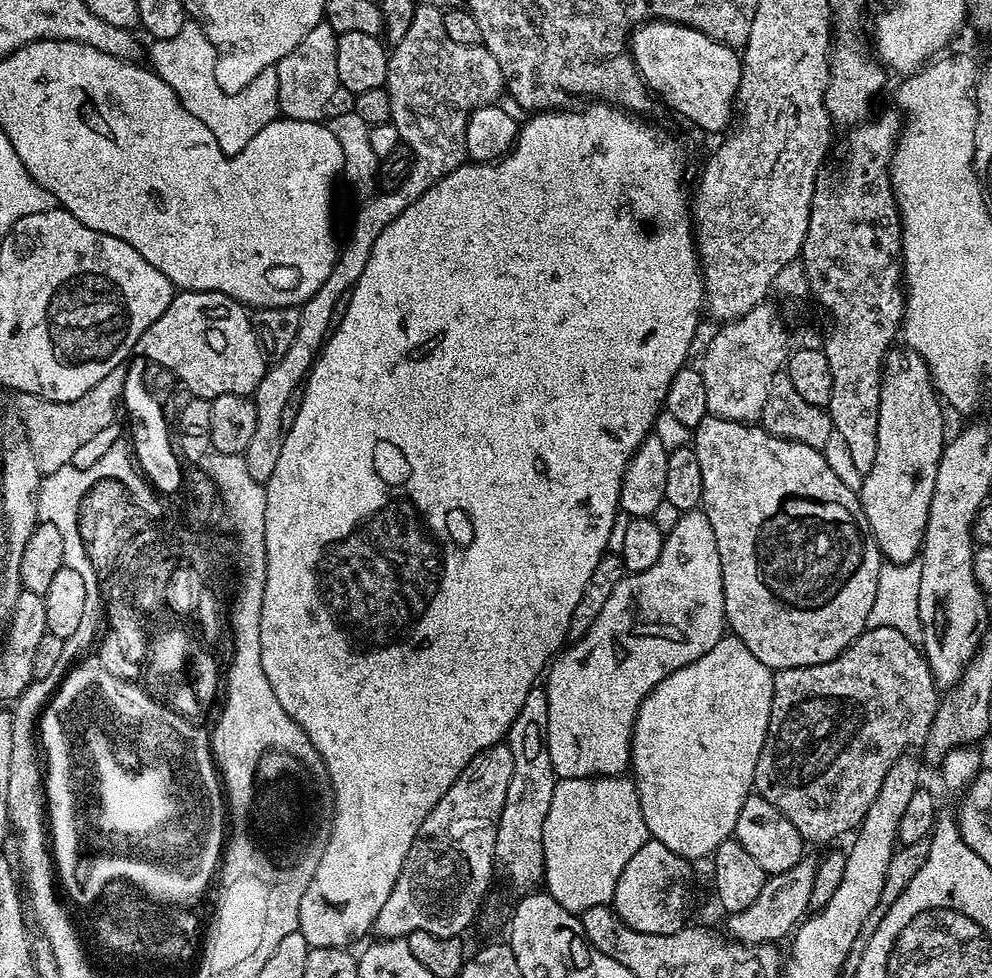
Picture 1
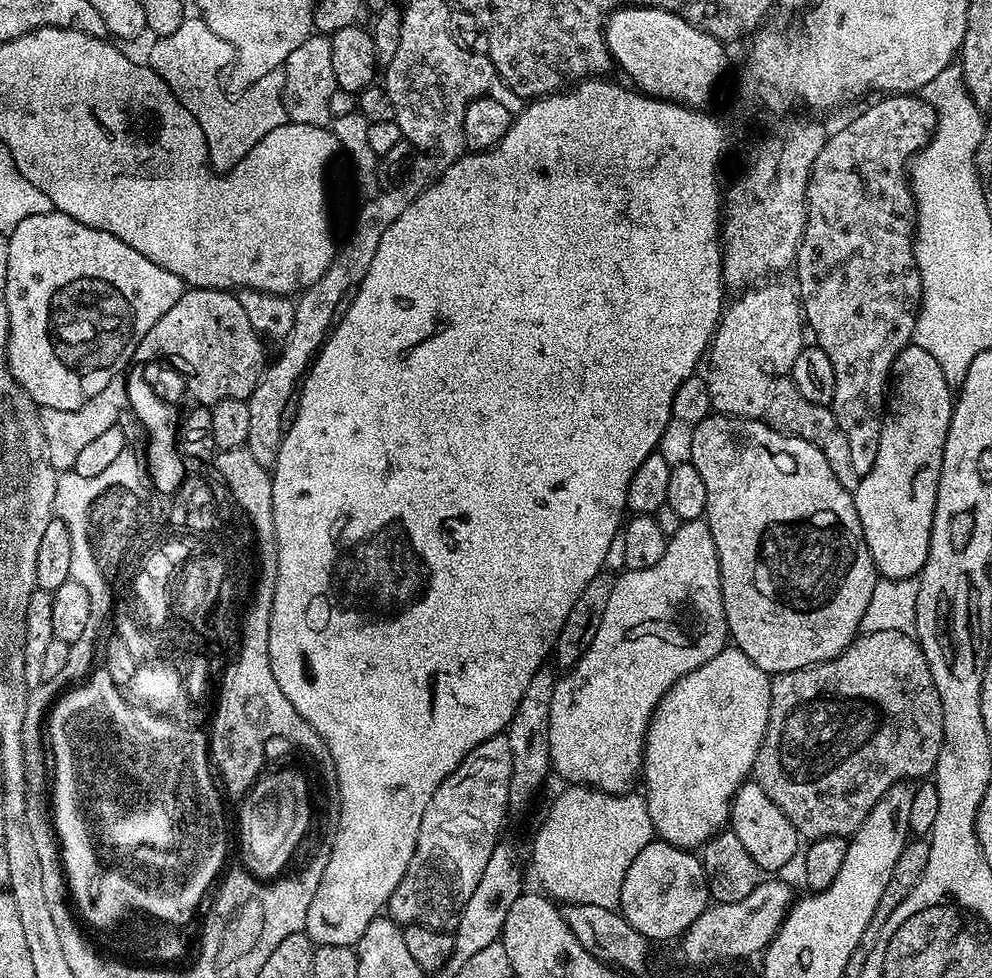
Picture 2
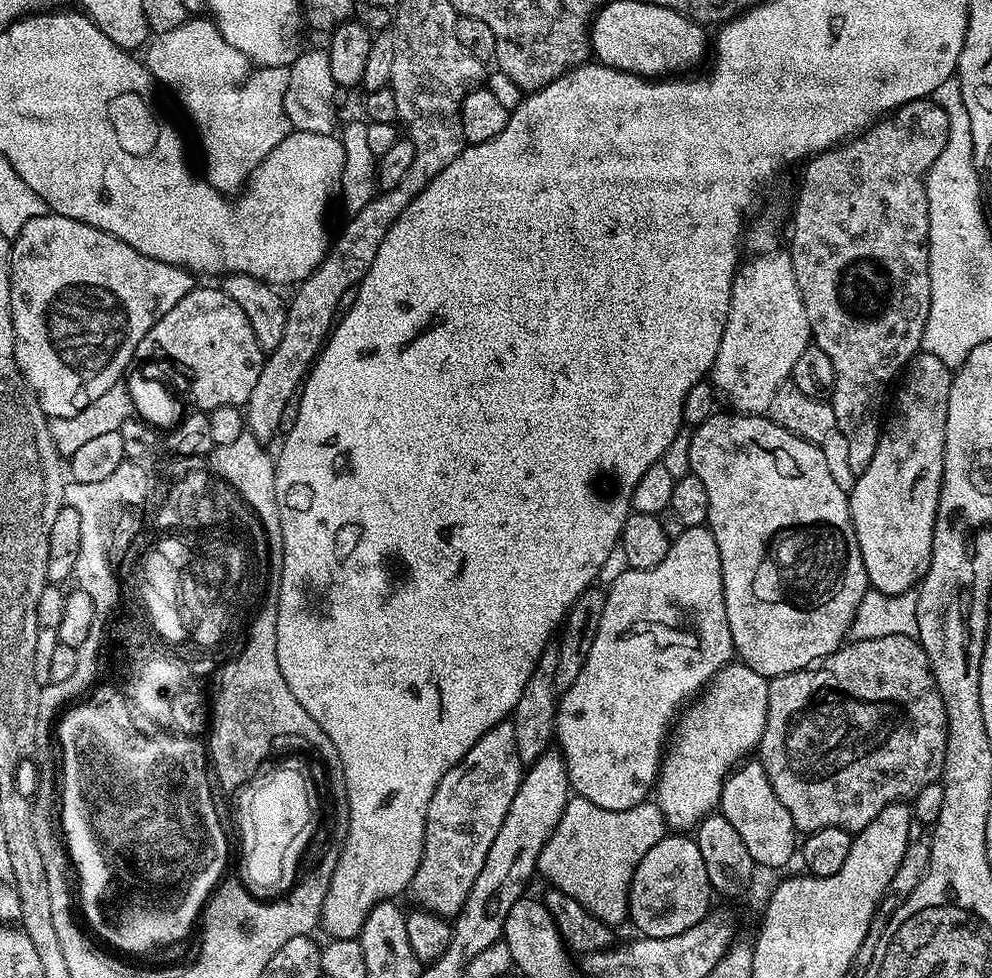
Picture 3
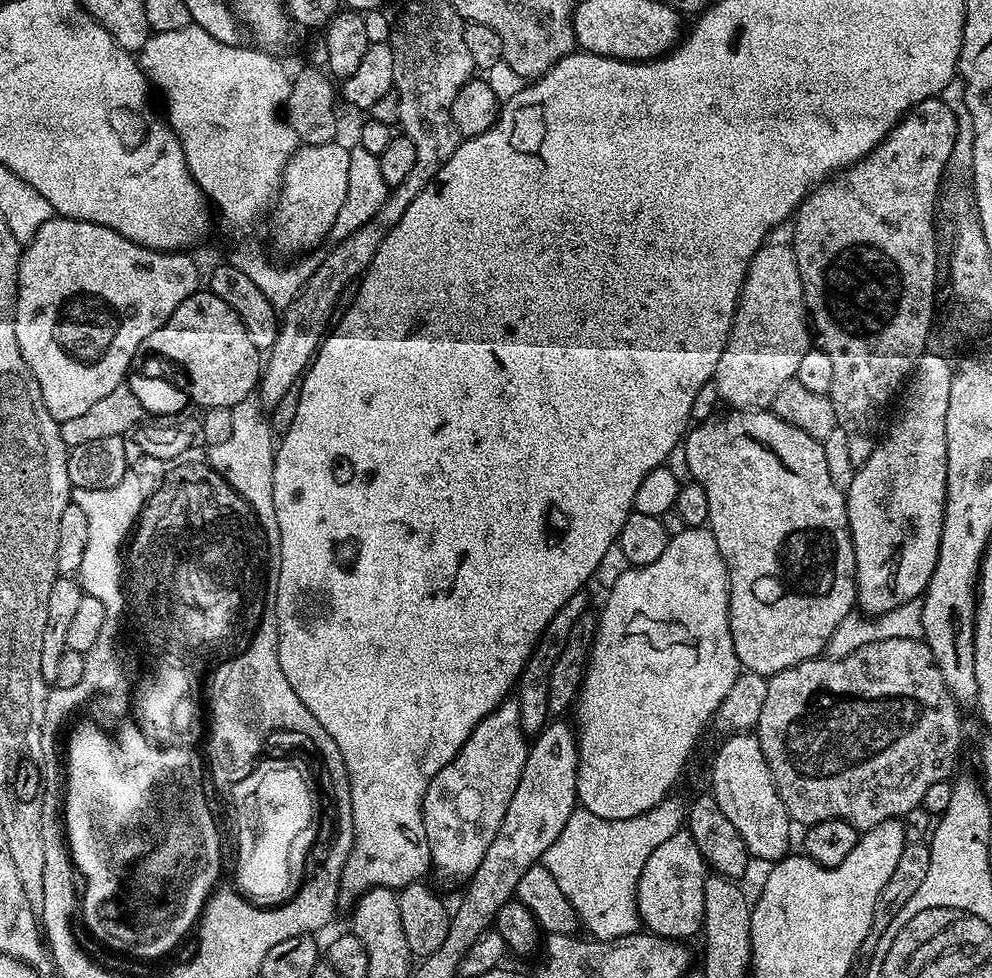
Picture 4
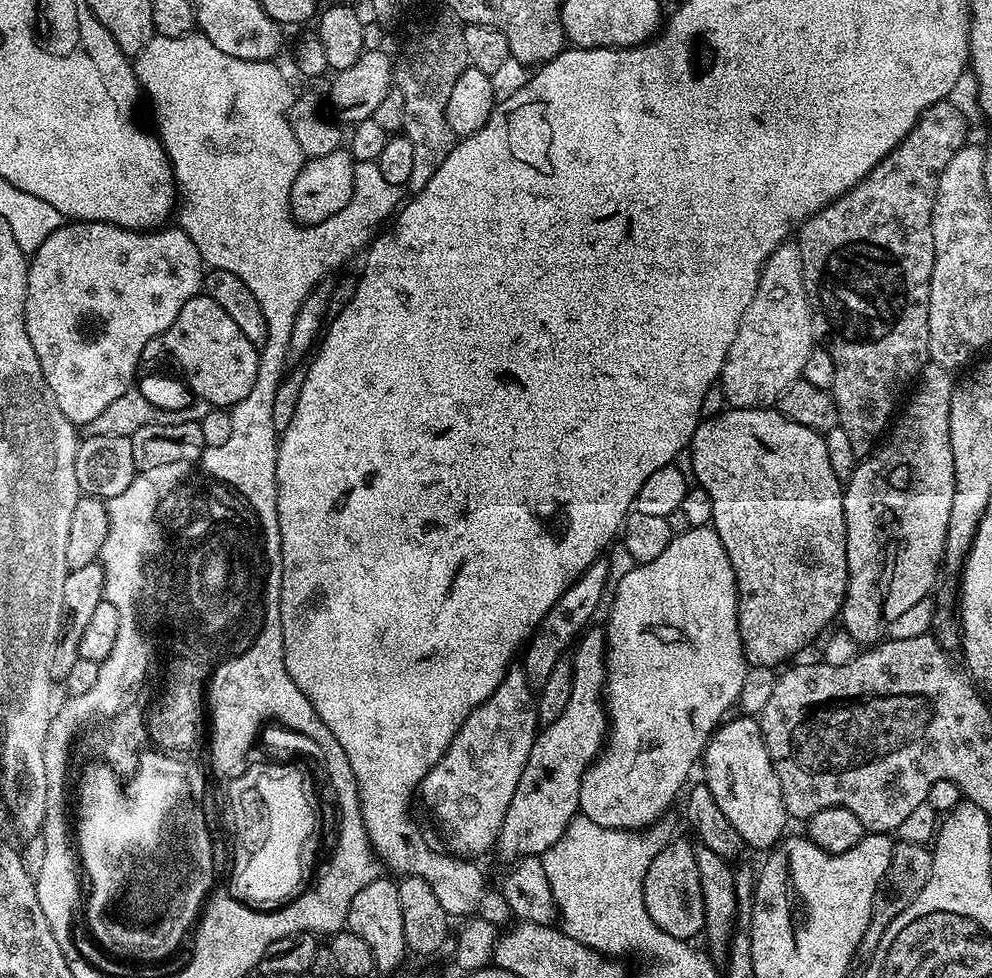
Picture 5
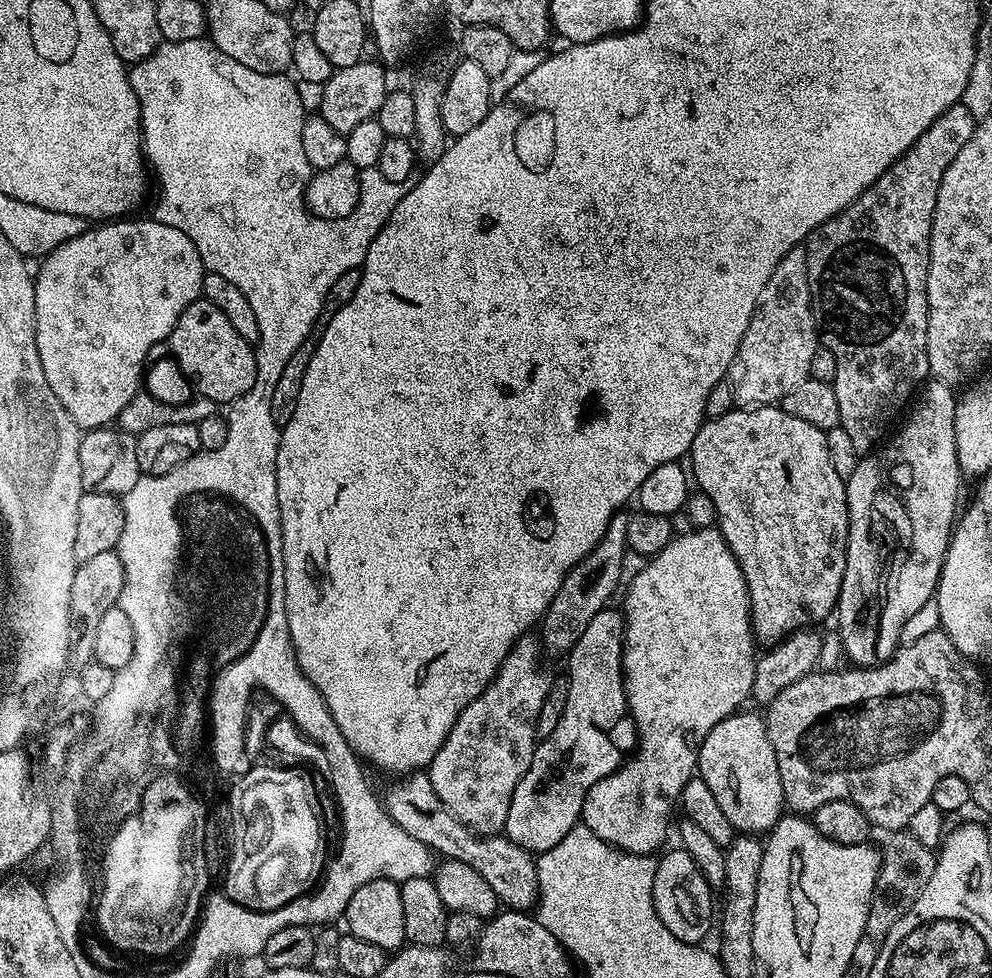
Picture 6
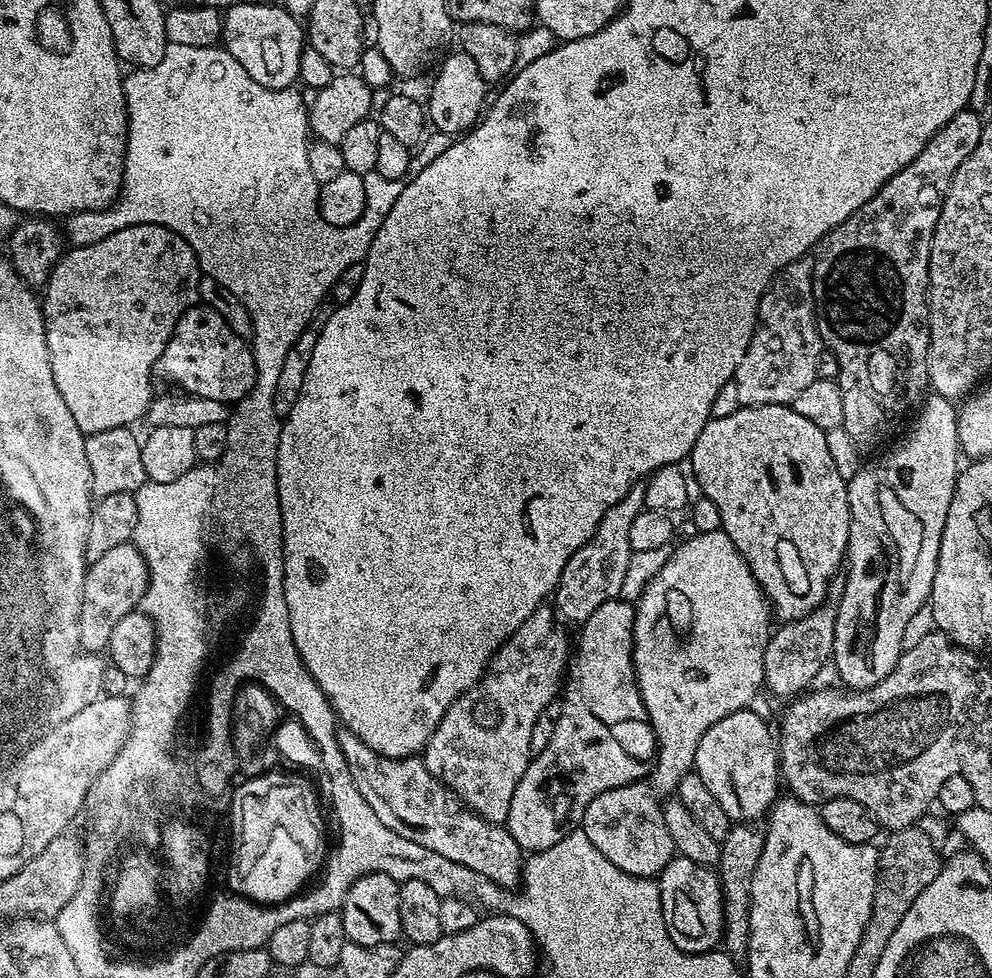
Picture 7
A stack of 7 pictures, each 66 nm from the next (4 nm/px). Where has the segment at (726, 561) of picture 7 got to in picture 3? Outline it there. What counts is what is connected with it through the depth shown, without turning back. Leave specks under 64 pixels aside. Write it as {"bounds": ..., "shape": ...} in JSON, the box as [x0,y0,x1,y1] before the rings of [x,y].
{"bounds":[554,526,734,810],"shape":[[[707,526],[685,528],[682,538],[669,543],[666,558],[662,562],[658,562],[658,566],[629,568],[622,574],[622,578],[618,578],[610,585],[606,592],[606,610],[602,610],[602,622],[598,622],[598,634],[594,634],[594,646],[590,646],[590,654],[586,654],[586,666],[582,666],[582,671],[578,674],[574,686],[559,693],[554,740],[568,771],[569,789],[575,795],[594,802],[594,806],[602,806],[602,810],[630,810],[634,806],[645,803],[653,795],[656,787],[656,777],[660,774],[660,762],[674,721],[679,717],[685,705],[726,665],[733,663],[733,660],[734,649],[730,626],[726,622],[726,602],[722,586],[722,562],[718,554],[718,542],[714,542],[714,534]]]}

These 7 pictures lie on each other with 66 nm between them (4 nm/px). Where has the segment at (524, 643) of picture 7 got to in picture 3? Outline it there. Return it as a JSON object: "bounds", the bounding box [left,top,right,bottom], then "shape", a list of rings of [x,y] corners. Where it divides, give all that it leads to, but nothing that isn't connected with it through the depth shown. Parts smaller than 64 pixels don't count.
{"bounds":[410,722,521,918],"shape":[[[505,722],[486,730],[470,746],[462,762],[438,782],[426,814],[422,862],[410,885],[410,893],[421,909],[445,918],[454,918],[462,910],[470,886],[474,886],[474,878],[478,878],[478,870],[482,870],[482,862],[486,862],[486,854],[490,854],[490,846],[506,818],[506,810],[510,810],[510,802],[518,794],[521,775],[514,726]]]}

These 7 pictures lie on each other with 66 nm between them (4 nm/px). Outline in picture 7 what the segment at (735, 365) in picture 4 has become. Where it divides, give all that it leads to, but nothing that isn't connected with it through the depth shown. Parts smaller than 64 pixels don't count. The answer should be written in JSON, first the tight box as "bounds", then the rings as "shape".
{"bounds":[734,255,822,405],"shape":[[[811,255],[802,256],[784,268],[780,297],[772,313],[765,320],[763,317],[762,323],[753,332],[746,354],[742,362],[738,362],[734,379],[741,405],[791,405],[805,386],[818,379],[816,371],[822,341],[816,328],[816,302],[812,298],[812,262]]]}

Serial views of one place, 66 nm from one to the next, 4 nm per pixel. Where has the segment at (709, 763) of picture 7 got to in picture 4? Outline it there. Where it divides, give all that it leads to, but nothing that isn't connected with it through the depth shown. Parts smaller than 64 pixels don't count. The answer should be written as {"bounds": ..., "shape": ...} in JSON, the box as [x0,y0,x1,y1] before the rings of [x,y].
{"bounds":[710,734,794,862],"shape":[[[732,734],[727,739],[712,760],[710,795],[718,802],[722,814],[730,818],[738,834],[742,834],[749,857],[756,859],[757,856],[767,862],[783,860],[791,849],[788,847],[792,844],[794,821],[782,798],[778,798],[774,778],[766,766],[766,758],[762,758],[760,740],[755,734]]]}

